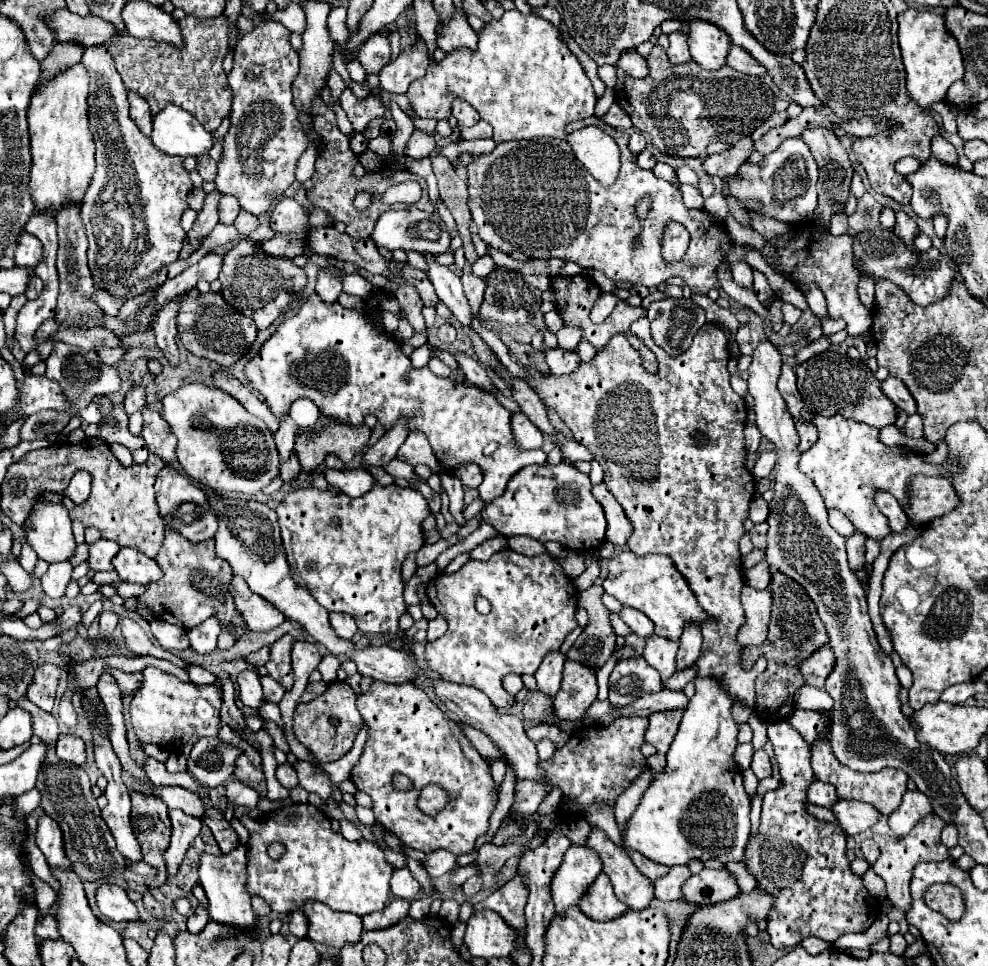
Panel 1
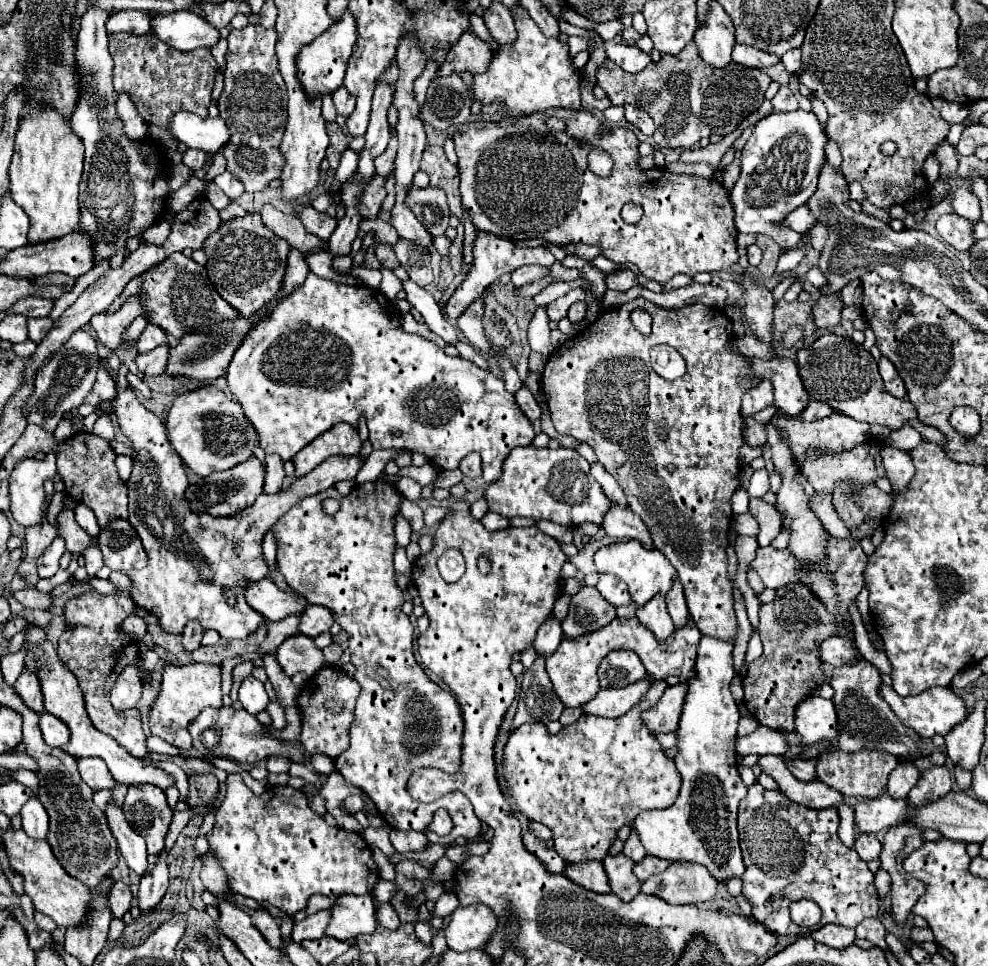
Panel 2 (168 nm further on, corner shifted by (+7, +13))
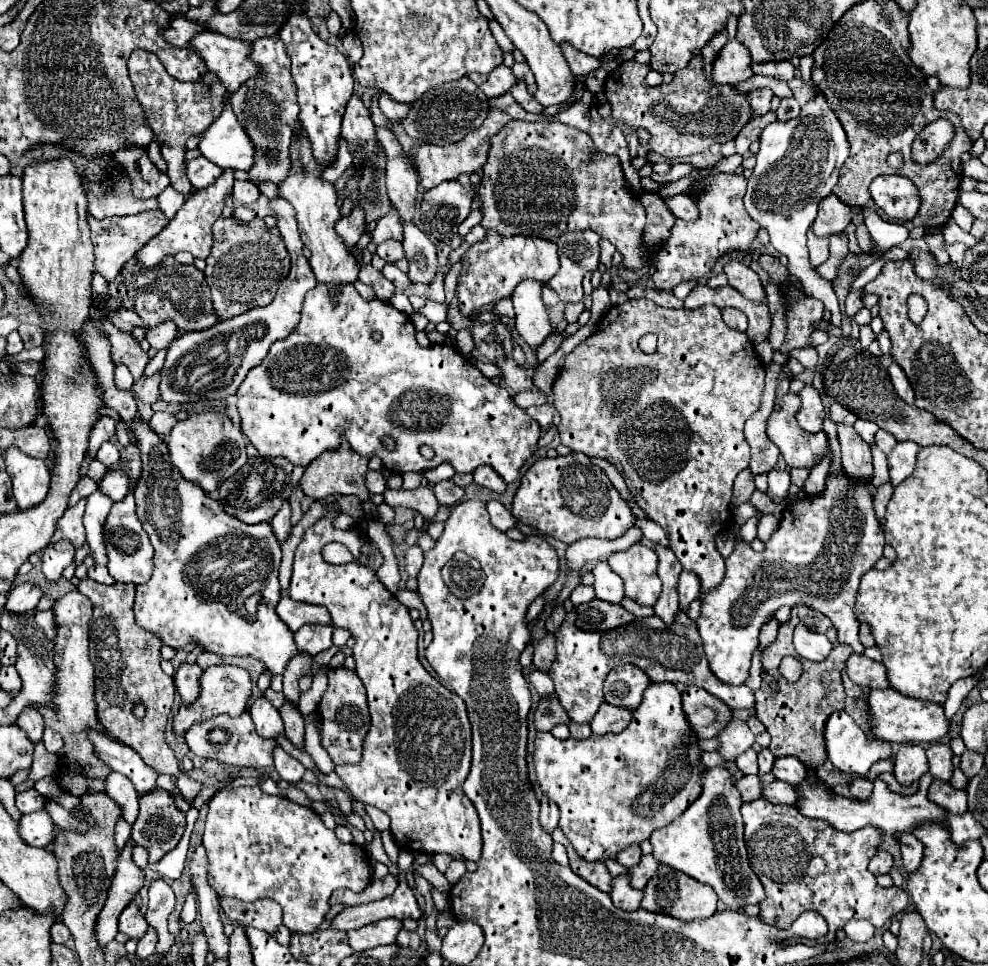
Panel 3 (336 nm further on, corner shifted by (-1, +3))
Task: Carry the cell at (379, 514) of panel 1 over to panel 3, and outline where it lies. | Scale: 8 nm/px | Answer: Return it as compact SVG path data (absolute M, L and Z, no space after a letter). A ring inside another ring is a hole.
M325 503L325 515L311 525L297 551L293 561L293 575L289 585L289 597L303 603L321 605L331 613L333 627L343 627L355 639L353 657L357 661L357 675L367 689L367 703L371 713L371 727L363 741L363 759L357 765L339 765L335 773L349 787L353 797L361 803L369 803L391 817L391 833L399 849L409 853L449 853L455 859L479 861L481 857L481 827L479 817L463 793L463 781L471 767L471 725L467 719L465 703L459 695L449 691L437 679L433 679L417 659L417 629L409 617L409 609L397 601L393 593L379 581L377 573L367 565L359 563L361 547L367 543L367 531L363 525L351 529L335 529L335 517L339 511L335 503ZM327 543L343 543L355 561L345 565L331 565L323 559L321 549Z

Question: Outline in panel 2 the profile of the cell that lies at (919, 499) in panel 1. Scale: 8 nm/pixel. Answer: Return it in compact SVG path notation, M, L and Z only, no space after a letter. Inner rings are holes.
M883 445L881 459L891 485L903 491L905 485L909 485L909 479L913 477L913 461L909 459L909 455L903 451L897 451L891 445Z

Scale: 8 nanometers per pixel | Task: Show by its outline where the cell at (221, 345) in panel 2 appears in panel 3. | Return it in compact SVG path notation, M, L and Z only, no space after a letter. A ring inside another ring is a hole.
M281 197L271 201L271 207L275 211L277 227L283 235L285 247L291 255L291 271L287 279L281 283L275 299L267 307L253 307L243 315L221 321L219 325L201 333L191 331L191 333L179 335L171 345L171 349L167 351L167 359L161 369L159 391L163 401L167 403L193 403L199 399L223 401L229 395L235 395L247 371L265 359L265 355L269 353L269 347L277 339L287 337L289 331L297 327L305 293L317 285L317 279L313 277L313 269L309 269L309 261L303 255L303 241L297 229L293 207Z

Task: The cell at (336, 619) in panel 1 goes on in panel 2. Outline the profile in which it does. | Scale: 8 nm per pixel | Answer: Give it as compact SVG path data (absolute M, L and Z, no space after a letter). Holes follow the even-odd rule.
M309 605L305 609L305 613L301 615L299 633L307 635L307 637L317 637L319 633L329 631L331 625L333 625L333 615L329 615L329 609L327 607Z

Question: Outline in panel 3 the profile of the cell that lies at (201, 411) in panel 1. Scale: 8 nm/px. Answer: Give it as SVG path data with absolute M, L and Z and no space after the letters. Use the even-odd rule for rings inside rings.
M193 413L187 419L179 421L167 439L171 463L179 473L203 487L203 491L215 491L221 481L229 479L237 469L247 463L247 437L241 433L241 427L233 423L223 413Z

